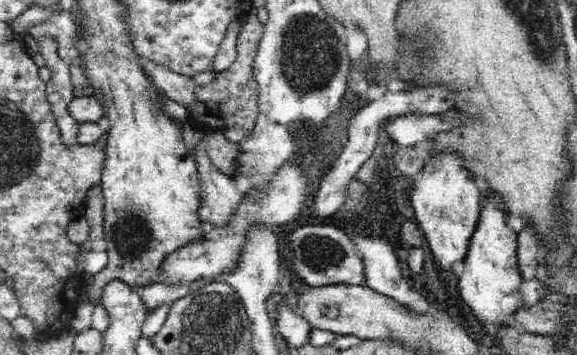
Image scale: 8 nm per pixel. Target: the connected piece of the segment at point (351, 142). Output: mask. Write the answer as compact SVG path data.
M413 86L411 89L403 89L397 92L387 90L383 96L377 97L377 101L369 99L369 105L365 105L359 113L356 112L355 115L352 115L353 117L351 117L348 128L348 141L338 157L332 172L324 180L320 181L319 189L315 193L313 206L311 207L313 209L311 215L323 219L327 215L333 215L343 205L345 191L348 188L351 177L359 171L361 165L375 151L378 130L380 129L379 125L382 120L390 116L404 117L409 114L415 114L417 117L421 117L427 114L445 113L445 111L451 109L451 105L453 105L453 95L449 93L447 88L441 86Z

